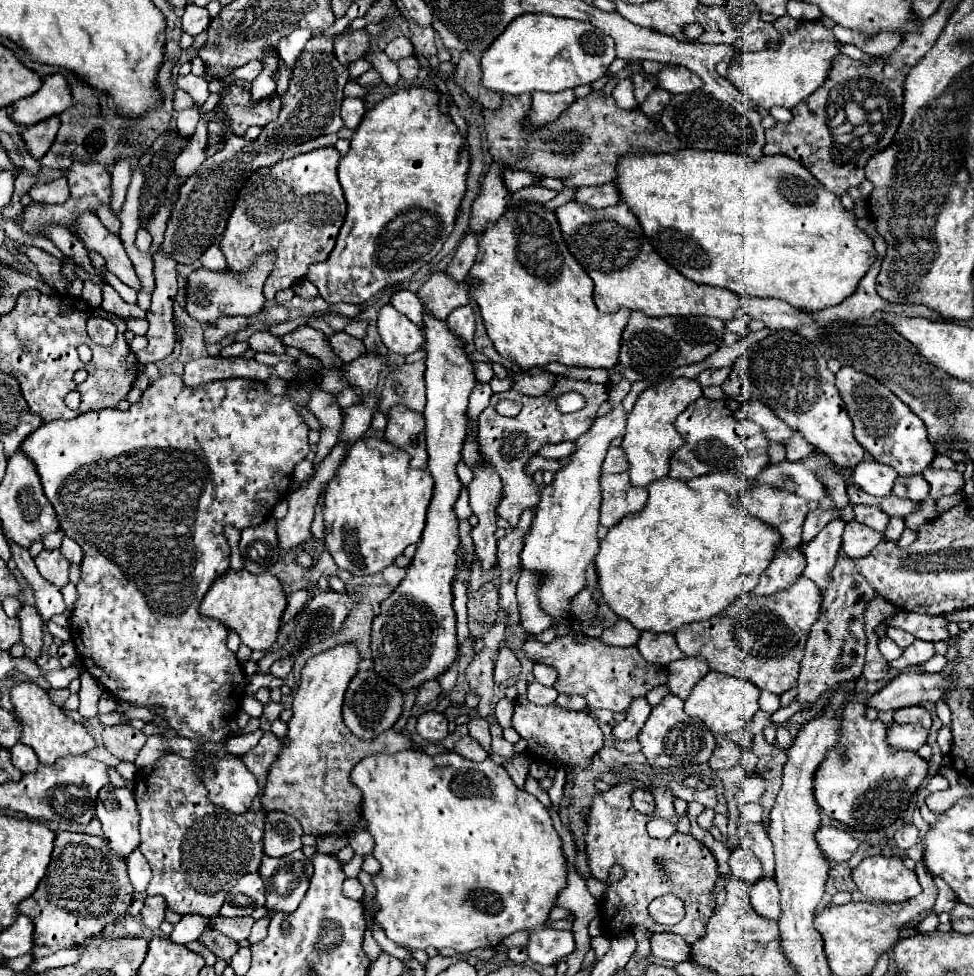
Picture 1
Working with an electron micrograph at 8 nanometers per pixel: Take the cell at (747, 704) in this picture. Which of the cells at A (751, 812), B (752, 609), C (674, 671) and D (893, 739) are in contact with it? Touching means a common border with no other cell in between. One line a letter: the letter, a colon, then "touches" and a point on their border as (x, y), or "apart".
A: apart
B: touches (738, 676)
C: touches (695, 684)
D: apart

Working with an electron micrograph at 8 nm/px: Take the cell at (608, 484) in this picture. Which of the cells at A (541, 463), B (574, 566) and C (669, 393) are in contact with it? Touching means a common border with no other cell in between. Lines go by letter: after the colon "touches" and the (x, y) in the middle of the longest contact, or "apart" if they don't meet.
A: apart
B: touches (601, 498)
C: touches (632, 483)

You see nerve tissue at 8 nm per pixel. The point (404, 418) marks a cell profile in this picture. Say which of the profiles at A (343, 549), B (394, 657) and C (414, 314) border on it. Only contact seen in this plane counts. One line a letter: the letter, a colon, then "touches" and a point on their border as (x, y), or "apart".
A: touches (406, 452)
B: touches (426, 440)
C: apart

